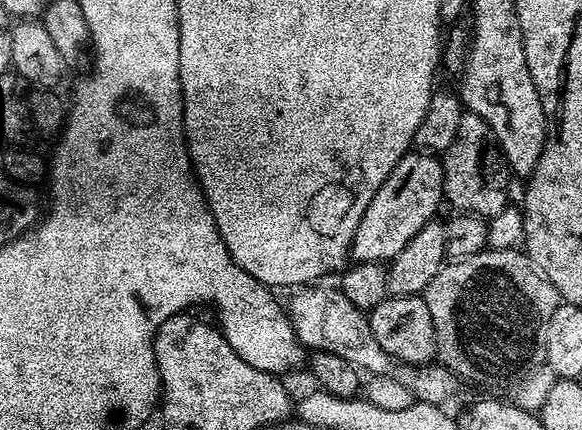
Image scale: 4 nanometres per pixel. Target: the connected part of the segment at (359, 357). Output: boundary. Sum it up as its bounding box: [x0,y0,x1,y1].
[288,284,460,404]

